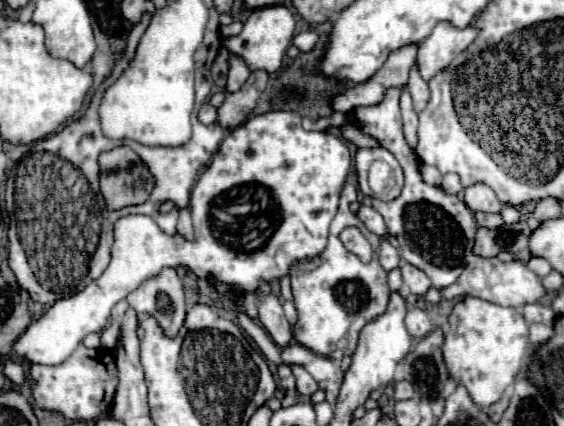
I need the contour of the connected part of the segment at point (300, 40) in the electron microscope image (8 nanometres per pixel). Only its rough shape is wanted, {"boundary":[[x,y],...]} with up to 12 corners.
{"boundary":[[302,31],[294,37],[300,51],[308,53],[318,43],[316,31]]}

